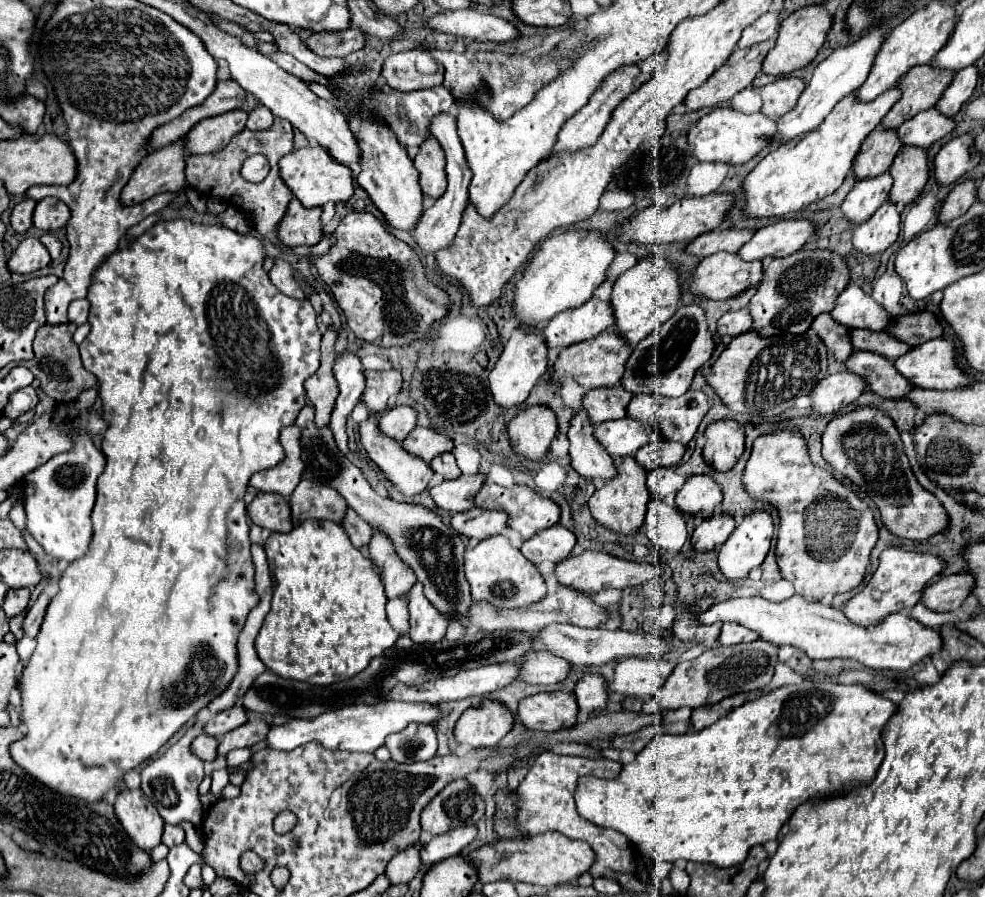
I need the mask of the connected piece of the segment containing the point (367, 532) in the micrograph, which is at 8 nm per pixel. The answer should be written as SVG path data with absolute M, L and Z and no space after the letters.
M348 507L348 513L346 513L346 519L342 519L342 527L344 527L344 531L348 533L348 537L350 537L350 541L356 545L356 547L362 547L362 545L366 545L368 541L370 541L370 537L372 537L372 527L364 521L364 519L360 519L350 507Z

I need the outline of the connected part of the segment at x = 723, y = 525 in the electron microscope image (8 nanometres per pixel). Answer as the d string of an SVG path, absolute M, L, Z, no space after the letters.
M716 513L716 515L704 519L694 529L692 545L694 545L696 551L712 551L730 537L734 527L736 527L734 517L724 515L724 513Z

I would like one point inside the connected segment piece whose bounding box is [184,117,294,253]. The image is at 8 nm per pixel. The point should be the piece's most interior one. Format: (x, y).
(217, 174)

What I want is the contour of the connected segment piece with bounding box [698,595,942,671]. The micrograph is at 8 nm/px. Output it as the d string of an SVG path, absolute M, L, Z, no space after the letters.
M792 595L786 601L772 603L764 597L738 597L728 599L722 603L714 603L708 611L698 615L700 623L714 623L714 621L734 621L740 625L746 625L748 629L760 633L764 641L770 643L786 643L802 649L810 659L854 659L862 663L864 667L876 669L876 671L906 671L912 665L920 663L924 657L930 657L936 653L942 645L938 631L920 625L912 617L904 613L892 613L886 617L886 621L880 621L878 625L856 625L846 619L846 615L820 601L808 601L800 595Z

